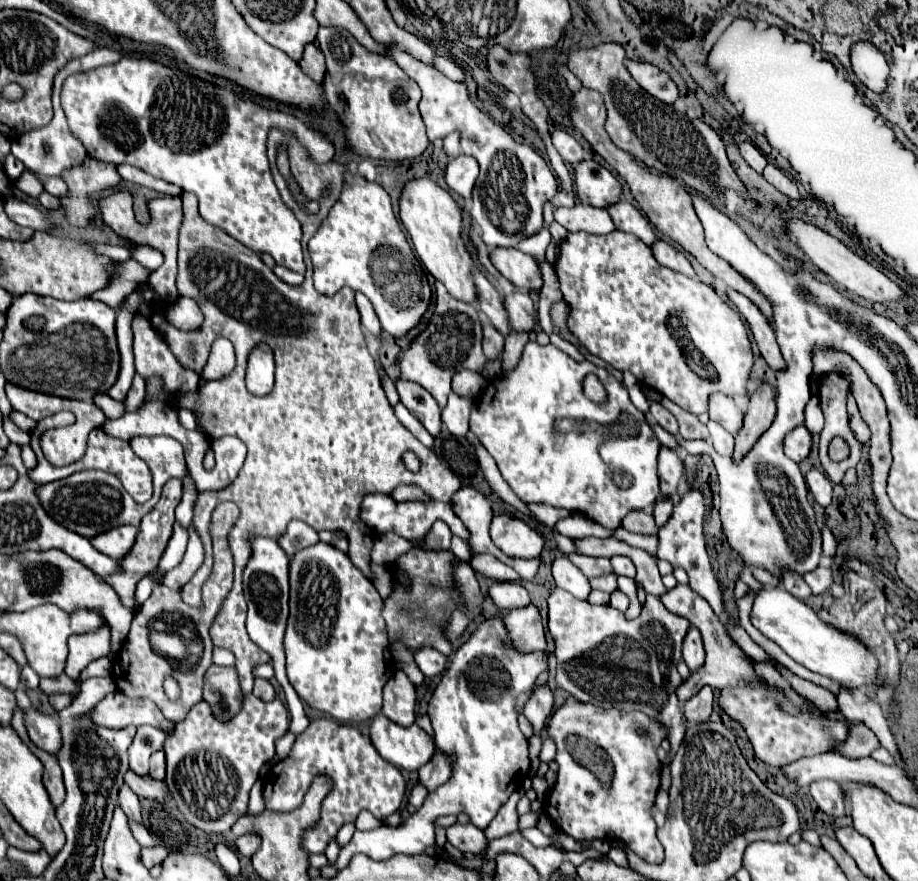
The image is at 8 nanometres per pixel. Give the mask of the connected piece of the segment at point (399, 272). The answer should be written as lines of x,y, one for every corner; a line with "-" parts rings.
353,173
353,185
345,183
341,199
333,205
317,235
311,237
309,253
315,267
315,289
323,295
335,295
347,285
363,293
373,303
383,331
395,339
415,329
429,309
427,275
393,215
389,195
381,185
365,181
357,173

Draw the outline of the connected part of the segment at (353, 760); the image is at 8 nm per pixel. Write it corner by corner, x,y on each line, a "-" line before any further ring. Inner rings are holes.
315,719
309,727
297,735
291,755
273,765
271,775
263,787
265,807
271,811
297,809
303,801
313,777
327,775
333,779
333,791
323,801
319,823
305,833
305,849
309,853
323,853
327,843
337,835
341,825
353,823
363,809
369,809
375,817
389,817
395,813
405,795
405,779
399,769
387,763
371,745
367,735
361,735
355,727
337,723
335,719

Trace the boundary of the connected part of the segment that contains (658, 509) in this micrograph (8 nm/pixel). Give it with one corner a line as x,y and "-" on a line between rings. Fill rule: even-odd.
659,499
659,501
655,503
655,509
653,509
653,517
655,517
655,521
657,521
657,527
663,527
663,525
669,521
671,513
673,513
673,503
671,503
671,499
669,499
669,501

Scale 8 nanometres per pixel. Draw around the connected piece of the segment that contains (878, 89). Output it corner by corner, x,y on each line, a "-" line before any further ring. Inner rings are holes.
859,41
851,47
851,63
855,77
873,93
885,93
889,81
889,65
883,53
869,41

